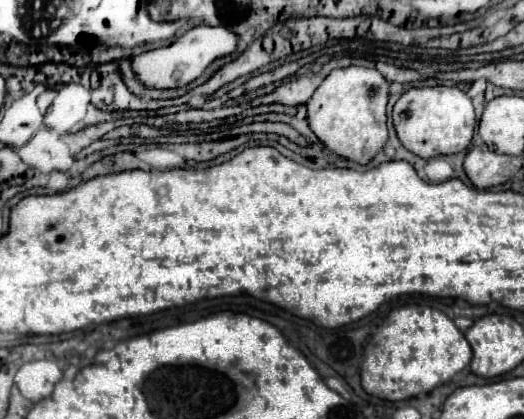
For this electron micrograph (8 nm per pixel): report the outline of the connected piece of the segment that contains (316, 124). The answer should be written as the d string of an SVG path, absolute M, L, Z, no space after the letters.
M349 66L333 70L307 102L307 120L323 146L357 164L367 164L385 146L389 82L375 68Z

